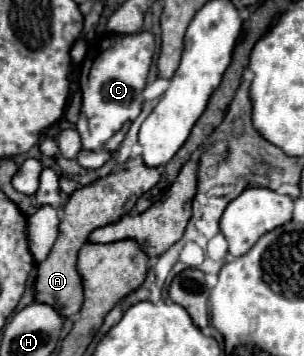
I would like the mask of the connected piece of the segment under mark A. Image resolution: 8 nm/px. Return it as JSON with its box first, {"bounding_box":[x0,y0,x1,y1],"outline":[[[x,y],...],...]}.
{"bounding_box":[35,157,161,317],"outline":[[[141,157],[127,159],[117,171],[109,173],[107,177],[101,177],[81,189],[77,189],[63,211],[63,219],[59,223],[59,237],[45,261],[37,265],[37,283],[35,283],[35,301],[43,301],[59,309],[65,317],[73,317],[79,313],[83,305],[83,279],[77,271],[77,255],[83,243],[89,239],[91,231],[99,225],[107,225],[111,221],[117,221],[123,217],[123,213],[129,213],[135,205],[135,201],[149,191],[157,181],[161,179],[159,167],[147,167]]]}

